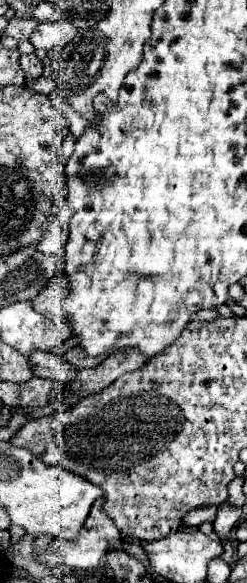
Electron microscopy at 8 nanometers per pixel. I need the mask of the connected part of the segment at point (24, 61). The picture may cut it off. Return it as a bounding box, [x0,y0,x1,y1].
[21,54,43,78]

